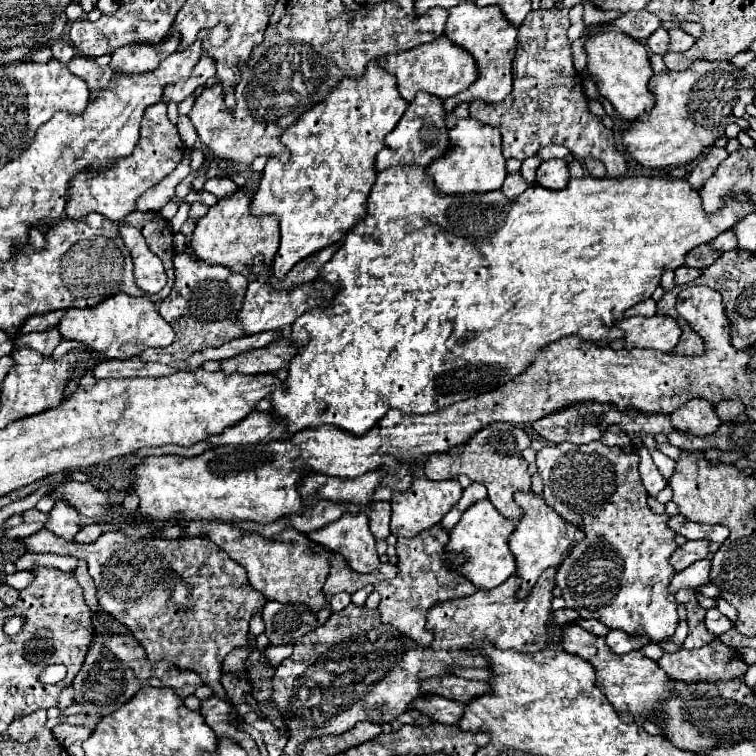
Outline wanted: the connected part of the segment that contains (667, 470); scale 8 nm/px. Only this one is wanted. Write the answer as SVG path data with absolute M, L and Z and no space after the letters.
M654 451L654 453L652 453L652 459L654 459L656 467L660 469L660 473L664 475L664 479L670 479L670 475L672 475L672 471L674 471L674 459L666 457L666 455L660 453L660 451Z

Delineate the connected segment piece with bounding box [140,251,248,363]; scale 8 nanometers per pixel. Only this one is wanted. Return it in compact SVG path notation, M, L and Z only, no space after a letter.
M188 251L176 253L172 261L176 281L172 293L160 303L160 315L172 325L176 339L166 349L146 349L140 355L142 361L172 363L178 359L188 359L196 351L206 347L220 347L244 335L244 329L236 325L236 313L240 313L240 305L244 303L244 289L248 289L248 279L244 275L232 273L230 269L224 269L222 265L208 265L198 257L192 257Z

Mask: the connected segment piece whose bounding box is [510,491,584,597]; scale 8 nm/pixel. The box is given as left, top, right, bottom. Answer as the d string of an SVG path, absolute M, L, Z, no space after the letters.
M530 491L530 493L516 493L514 499L524 509L524 517L520 519L516 531L510 535L510 549L516 557L518 575L524 581L518 597L526 597L530 593L530 583L528 581L538 581L542 571L546 571L548 567L558 567L568 557L572 545L576 545L580 539L584 539L584 533L580 533L580 529L576 529L576 525L564 521L544 501L542 495L536 495L536 493Z

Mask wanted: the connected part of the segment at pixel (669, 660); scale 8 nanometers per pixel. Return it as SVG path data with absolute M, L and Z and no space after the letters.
M712 641L692 651L680 649L676 653L664 653L658 665L668 673L668 677L672 677L674 681L684 681L684 683L702 683L702 681L718 683L718 681L732 681L732 679L744 681L744 675L748 671L748 665L740 661L736 653L730 647L726 647L722 641Z

